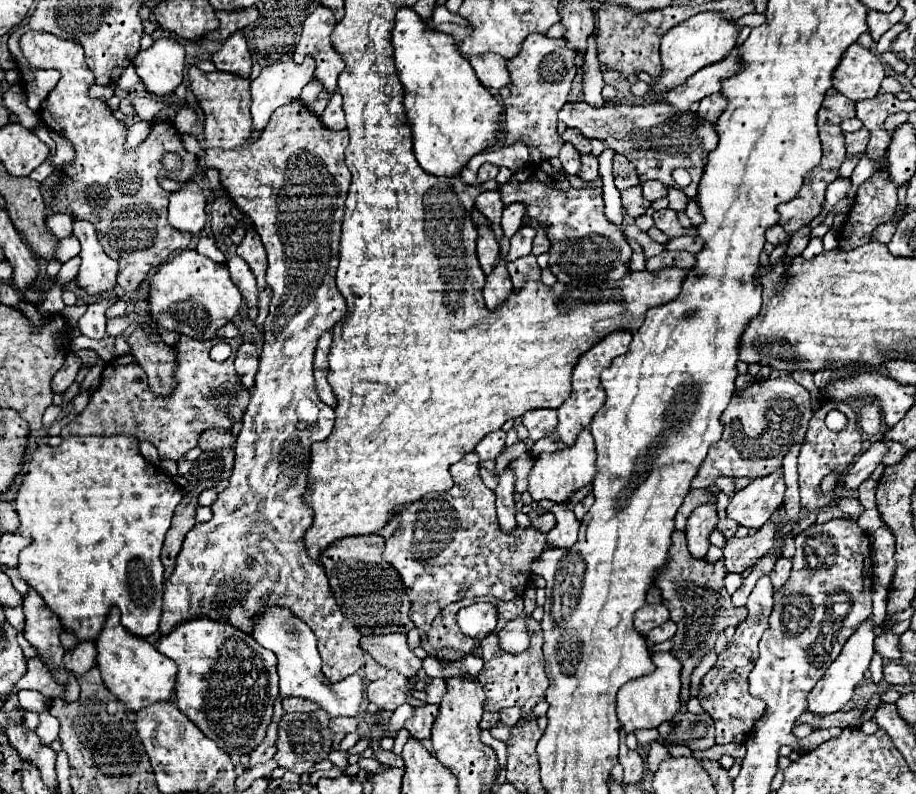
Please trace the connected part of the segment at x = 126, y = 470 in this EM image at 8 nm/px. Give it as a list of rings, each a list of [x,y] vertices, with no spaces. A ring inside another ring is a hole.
[[[85,436],[85,438],[67,438],[59,446],[39,444],[33,450],[33,454],[31,454],[29,472],[25,474],[25,478],[23,478],[23,482],[21,482],[19,490],[17,490],[15,502],[13,502],[13,506],[15,506],[17,514],[19,514],[19,520],[21,520],[19,534],[33,538],[31,546],[21,550],[21,554],[19,554],[21,578],[43,596],[45,604],[49,604],[49,608],[53,608],[53,612],[57,616],[61,616],[63,628],[69,628],[69,630],[77,632],[79,640],[95,640],[97,638],[97,634],[101,632],[105,616],[107,616],[111,606],[117,606],[121,610],[121,624],[129,632],[141,636],[141,638],[149,638],[159,628],[159,618],[161,618],[163,564],[161,564],[159,552],[161,552],[161,546],[163,546],[163,538],[165,538],[165,534],[169,530],[173,510],[183,498],[185,498],[185,492],[175,486],[175,482],[173,482],[173,478],[169,474],[165,474],[157,466],[153,466],[153,470],[149,470],[149,462],[139,452],[139,440],[133,438],[133,436]]]

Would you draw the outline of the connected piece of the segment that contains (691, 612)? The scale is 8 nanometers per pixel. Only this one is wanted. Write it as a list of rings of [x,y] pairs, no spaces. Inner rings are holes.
[[[673,532],[673,544],[669,548],[669,560],[665,568],[655,576],[655,586],[663,594],[663,604],[669,608],[673,622],[677,624],[677,632],[673,636],[671,654],[681,662],[681,702],[689,700],[689,678],[693,668],[701,662],[705,654],[709,654],[715,646],[717,636],[727,626],[737,626],[745,620],[747,608],[733,606],[731,596],[723,586],[723,578],[727,574],[723,558],[717,562],[707,562],[705,558],[697,560],[689,556],[687,536],[685,532]]]

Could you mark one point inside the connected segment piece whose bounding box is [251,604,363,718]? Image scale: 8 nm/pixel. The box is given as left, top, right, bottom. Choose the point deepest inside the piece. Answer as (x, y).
(298, 664)

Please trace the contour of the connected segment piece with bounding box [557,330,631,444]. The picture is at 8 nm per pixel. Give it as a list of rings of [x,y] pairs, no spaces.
[[[615,330],[611,334],[607,334],[603,340],[599,340],[591,350],[587,350],[577,366],[573,368],[573,390],[569,394],[569,398],[557,408],[557,416],[559,416],[559,424],[557,424],[557,434],[561,438],[563,444],[573,444],[577,434],[589,426],[591,418],[597,414],[597,410],[605,404],[605,390],[601,388],[601,380],[599,374],[603,368],[607,368],[611,364],[611,360],[615,356],[621,356],[629,350],[631,344],[631,332],[629,330]]]

